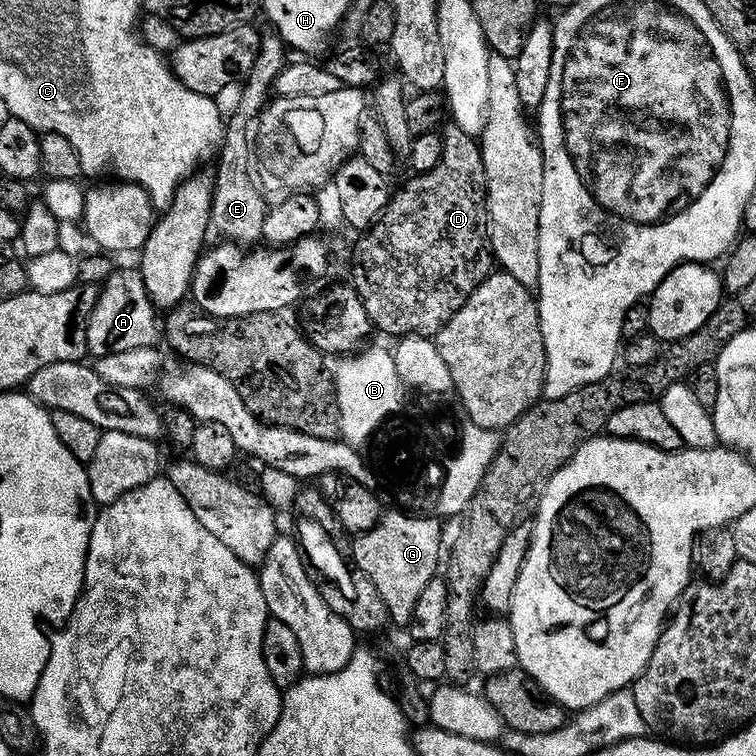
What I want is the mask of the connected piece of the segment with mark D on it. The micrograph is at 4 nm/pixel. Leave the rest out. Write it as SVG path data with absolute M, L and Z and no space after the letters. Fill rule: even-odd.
M448 122L443 125L442 139L444 145L437 164L425 172L409 175L409 180L397 192L395 189L389 195L388 204L384 207L384 213L376 219L375 224L357 235L360 237L357 238L356 245L352 248L352 279L350 279L350 284L356 289L357 296L361 300L362 306L365 307L368 320L372 323L372 327L376 332L386 331L386 333L398 337L435 337L440 327L464 305L466 298L470 298L470 294L474 289L484 281L489 272L493 271L494 257L492 247L488 244L488 207L486 206L486 190L484 189L484 167L482 166L482 154L480 153L477 137L466 134L458 125Z

